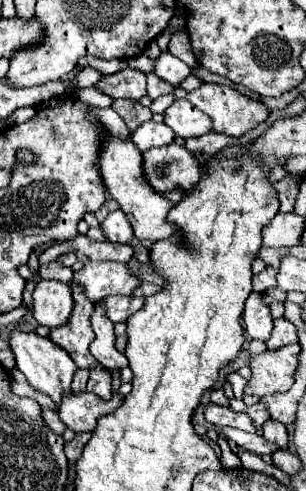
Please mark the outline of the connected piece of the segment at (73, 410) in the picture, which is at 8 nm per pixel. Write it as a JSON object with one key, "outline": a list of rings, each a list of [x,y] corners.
{"outline":[[[115,390],[115,396],[109,402],[101,402],[95,394],[87,392],[71,392],[63,394],[59,404],[59,418],[65,426],[69,426],[73,432],[93,432],[97,426],[97,418],[101,418],[105,412],[113,412],[121,406],[123,396]]]}

